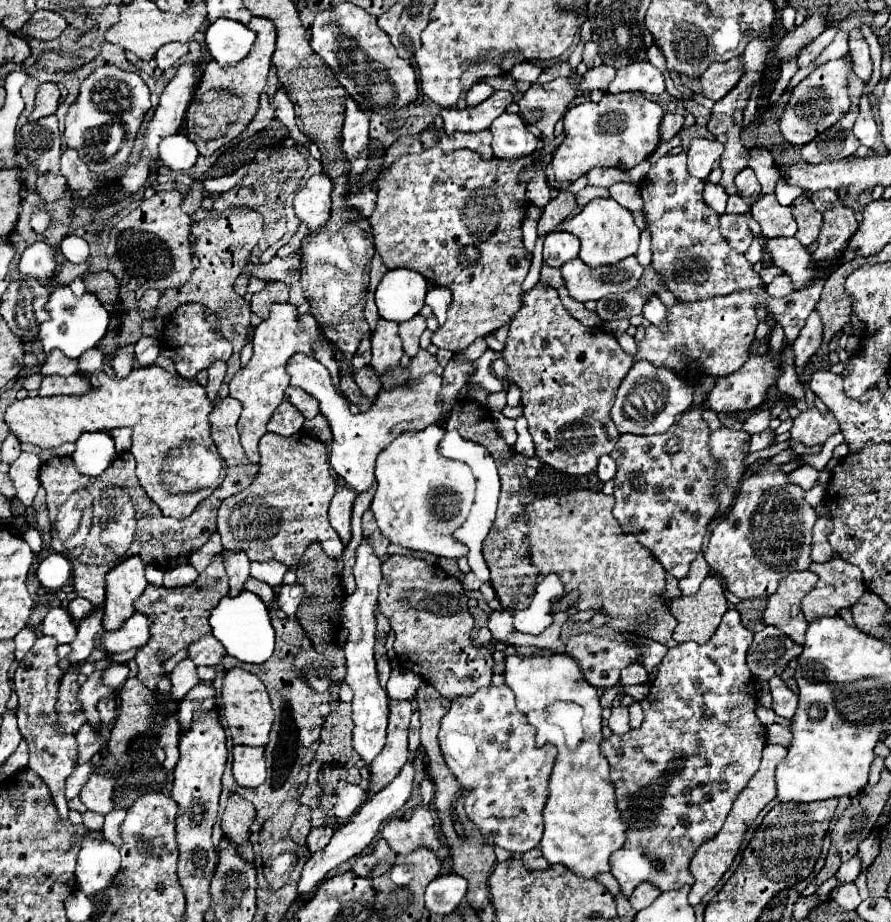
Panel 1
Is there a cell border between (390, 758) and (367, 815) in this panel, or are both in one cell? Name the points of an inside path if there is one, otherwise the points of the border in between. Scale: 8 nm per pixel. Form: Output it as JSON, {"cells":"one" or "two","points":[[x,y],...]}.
{"cells":"two","points":[[369,797],[381,792],[381,789],[392,783],[401,772],[402,766],[412,758]]}

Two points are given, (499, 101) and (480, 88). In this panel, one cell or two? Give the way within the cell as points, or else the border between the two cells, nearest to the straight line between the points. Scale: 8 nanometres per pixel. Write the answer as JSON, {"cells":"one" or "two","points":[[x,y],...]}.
{"cells":"two","points":[[468,106],[477,106],[485,101],[485,99],[489,99],[496,90]]}

